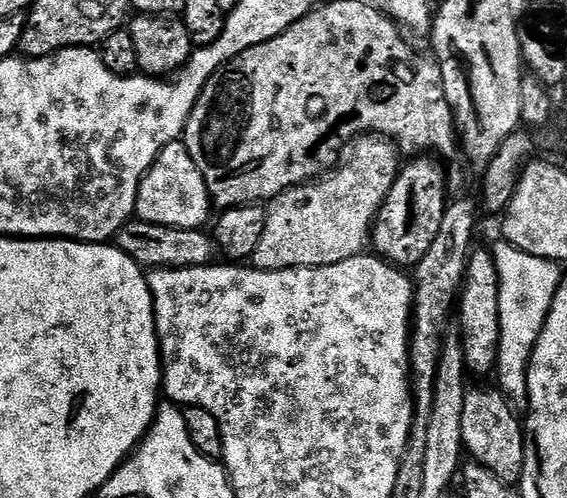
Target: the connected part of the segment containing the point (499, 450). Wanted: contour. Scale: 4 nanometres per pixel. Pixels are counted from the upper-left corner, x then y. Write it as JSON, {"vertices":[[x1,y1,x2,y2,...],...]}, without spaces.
{"vertices":[[485,388,466,391,461,407,461,443,476,463,494,472,499,479,513,482,525,460,527,436,521,433,521,424,509,407,510,401,500,391,488,392]]}

